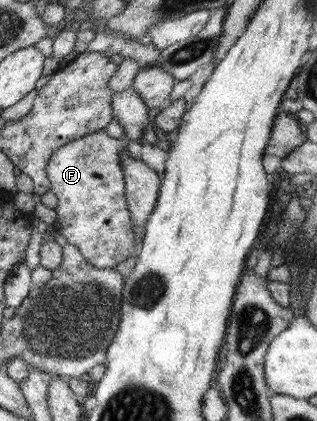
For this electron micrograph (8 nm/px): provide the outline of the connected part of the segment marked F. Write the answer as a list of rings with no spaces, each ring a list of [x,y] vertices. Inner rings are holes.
[[[101,129],[61,145],[45,167],[50,190],[57,199],[55,230],[97,269],[114,269],[135,248],[119,160],[126,144],[125,138],[111,138]]]

